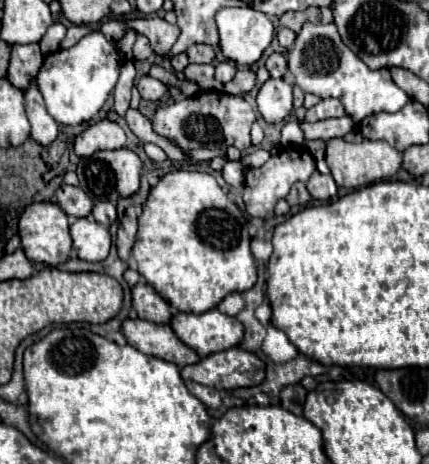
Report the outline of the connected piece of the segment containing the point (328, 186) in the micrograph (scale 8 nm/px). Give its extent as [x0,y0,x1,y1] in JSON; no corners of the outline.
[307,172,337,202]

